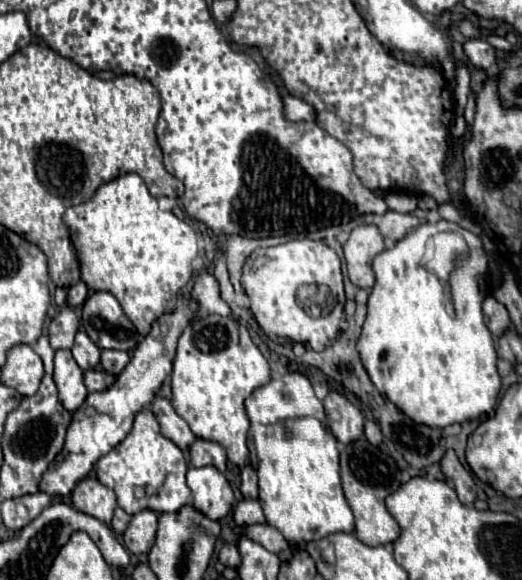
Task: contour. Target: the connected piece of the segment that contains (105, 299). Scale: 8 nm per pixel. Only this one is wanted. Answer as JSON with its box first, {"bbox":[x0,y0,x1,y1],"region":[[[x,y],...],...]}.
{"bbox":[83,292,139,350],"region":[[[93,292],[83,304],[83,328],[101,350],[133,350],[139,332],[125,316],[117,298],[109,292]]]}

